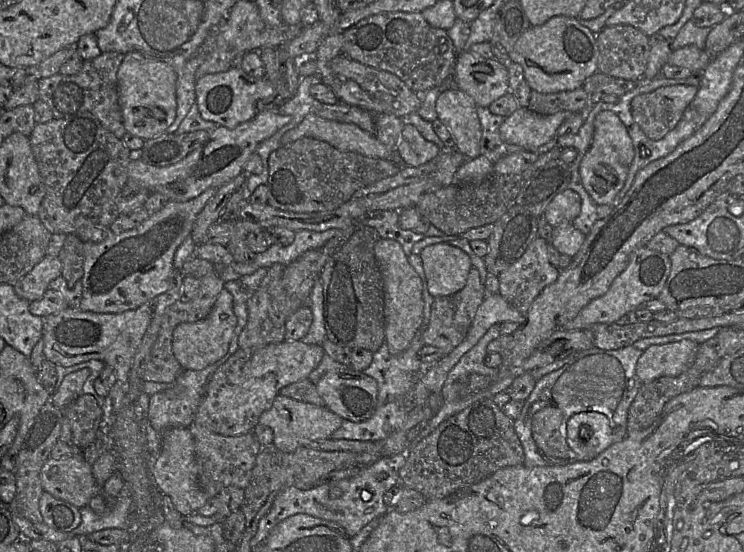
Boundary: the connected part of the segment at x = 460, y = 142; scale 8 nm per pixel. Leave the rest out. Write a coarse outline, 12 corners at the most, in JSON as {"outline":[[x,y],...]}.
{"outline":[[456,86],[436,100],[437,118],[466,159],[481,154],[474,99]]}

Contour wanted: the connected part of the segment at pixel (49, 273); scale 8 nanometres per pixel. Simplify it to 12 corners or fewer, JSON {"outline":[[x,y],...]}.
{"outline":[[46,255],[14,285],[28,302],[39,300],[61,274],[59,256]]}

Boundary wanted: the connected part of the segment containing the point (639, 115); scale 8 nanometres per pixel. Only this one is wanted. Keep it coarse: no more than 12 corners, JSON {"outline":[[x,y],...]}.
{"outline":[[661,86],[631,101],[652,140],[682,118],[698,86]]}

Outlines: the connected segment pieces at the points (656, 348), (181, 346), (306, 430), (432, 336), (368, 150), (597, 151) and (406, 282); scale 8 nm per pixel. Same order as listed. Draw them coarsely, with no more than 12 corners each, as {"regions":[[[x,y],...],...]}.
{"regions":[[[691,340],[652,345],[638,359],[641,384],[693,364]],[[222,289],[210,314],[173,332],[184,370],[202,370],[228,351],[237,317]],[[278,394],[258,424],[290,453],[330,438],[343,420]],[[472,267],[466,285],[434,298],[424,344],[443,356],[466,338],[486,295]],[[306,115],[281,144],[302,137],[341,151],[395,157],[374,133],[353,123]],[[599,112],[579,167],[595,201],[614,201],[633,157],[618,115]],[[401,244],[374,246],[385,342],[406,350],[421,327],[421,280]]]}

